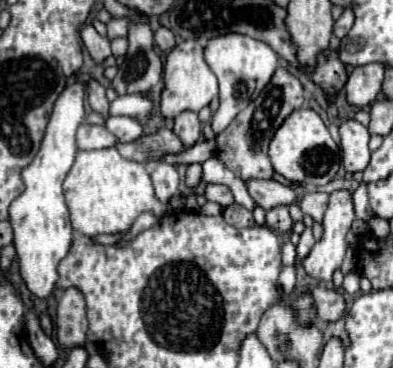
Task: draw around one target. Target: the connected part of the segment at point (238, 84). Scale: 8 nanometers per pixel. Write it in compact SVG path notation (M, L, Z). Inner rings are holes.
M233 33L233 35L219 35L209 39L203 49L203 57L205 57L205 63L211 67L211 71L219 79L219 109L211 117L211 129L217 135L241 111L241 101L249 103L271 81L279 65L279 55L267 43L261 43L241 33Z

